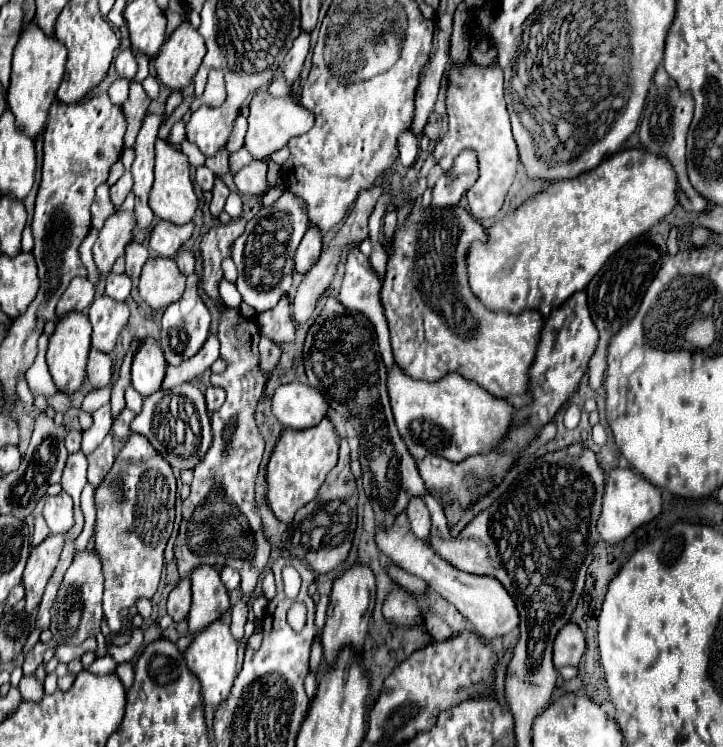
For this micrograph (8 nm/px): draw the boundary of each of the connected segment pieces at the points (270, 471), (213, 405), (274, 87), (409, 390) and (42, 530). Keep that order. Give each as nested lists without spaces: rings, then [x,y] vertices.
[[[324,417],[316,427],[304,431],[284,429],[270,455],[266,467],[266,503],[282,523],[290,523],[300,507],[312,501],[326,481],[328,473],[338,463],[338,435],[328,417]]]
[[[208,387],[206,389],[206,405],[208,405],[208,411],[214,413],[216,409],[220,409],[220,405],[224,403],[224,389],[218,389],[218,387]]]
[[[279,76],[269,85],[267,92],[273,97],[282,97],[291,92],[291,87],[282,76]]]
[[[398,363],[388,369],[388,397],[398,433],[416,461],[422,461],[426,455],[462,461],[468,455],[490,451],[508,431],[508,417],[514,411],[504,399],[492,397],[458,373],[448,373],[440,381],[428,383],[410,379]]]
[[[38,515],[38,517],[36,517],[36,525],[34,525],[34,535],[32,535],[32,545],[34,545],[34,547],[40,545],[48,535],[50,535],[50,531],[48,531],[48,527],[46,527],[46,521],[42,519],[42,515]]]

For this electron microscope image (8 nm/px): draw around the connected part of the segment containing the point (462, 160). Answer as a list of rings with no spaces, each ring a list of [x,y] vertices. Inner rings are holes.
[[[464,149],[452,165],[434,185],[432,191],[432,207],[452,207],[458,205],[460,197],[476,183],[476,153],[472,149]]]

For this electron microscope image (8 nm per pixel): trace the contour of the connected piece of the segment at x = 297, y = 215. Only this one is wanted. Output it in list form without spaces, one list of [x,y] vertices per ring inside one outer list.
[[[284,193],[274,205],[262,207],[246,225],[246,231],[232,243],[232,261],[238,269],[236,287],[242,300],[246,301],[257,314],[272,309],[284,291],[292,285],[294,271],[294,255],[302,241],[304,231],[308,229],[308,217],[304,217],[304,205],[300,205],[300,197],[292,197],[292,193]]]

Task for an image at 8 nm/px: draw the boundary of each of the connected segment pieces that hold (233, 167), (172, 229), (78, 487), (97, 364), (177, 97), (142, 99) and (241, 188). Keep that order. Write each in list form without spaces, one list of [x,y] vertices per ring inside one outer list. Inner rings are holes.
[[[244,147],[240,151],[236,151],[236,153],[230,153],[230,173],[236,175],[250,161],[252,161],[252,157],[250,157],[250,153]]]
[[[160,221],[152,233],[150,233],[150,253],[154,257],[174,259],[176,253],[182,249],[182,245],[190,239],[194,231],[194,223],[186,223],[182,227],[176,227],[168,221]]]
[[[82,451],[68,457],[60,485],[62,485],[62,491],[66,491],[74,501],[76,525],[72,529],[82,531],[84,517],[82,517],[82,511],[80,511],[80,493],[82,493],[82,487],[86,485],[86,455]]]
[[[90,349],[88,355],[88,367],[86,367],[86,379],[94,389],[102,389],[110,385],[112,379],[112,359],[106,353],[100,353],[96,349]]]
[[[172,91],[172,95],[166,99],[166,109],[164,109],[164,119],[168,119],[172,113],[174,113],[174,109],[182,103],[182,93],[180,91]]]
[[[130,81],[130,95],[122,105],[122,113],[124,113],[124,119],[126,119],[124,149],[130,149],[134,145],[134,137],[136,137],[136,131],[140,129],[142,117],[146,115],[148,103],[150,103],[150,99],[148,99],[146,91],[142,89],[142,85],[138,81]]]
[[[252,161],[248,167],[244,167],[234,177],[234,185],[236,185],[240,195],[258,195],[258,197],[262,197],[268,189],[266,161]]]

